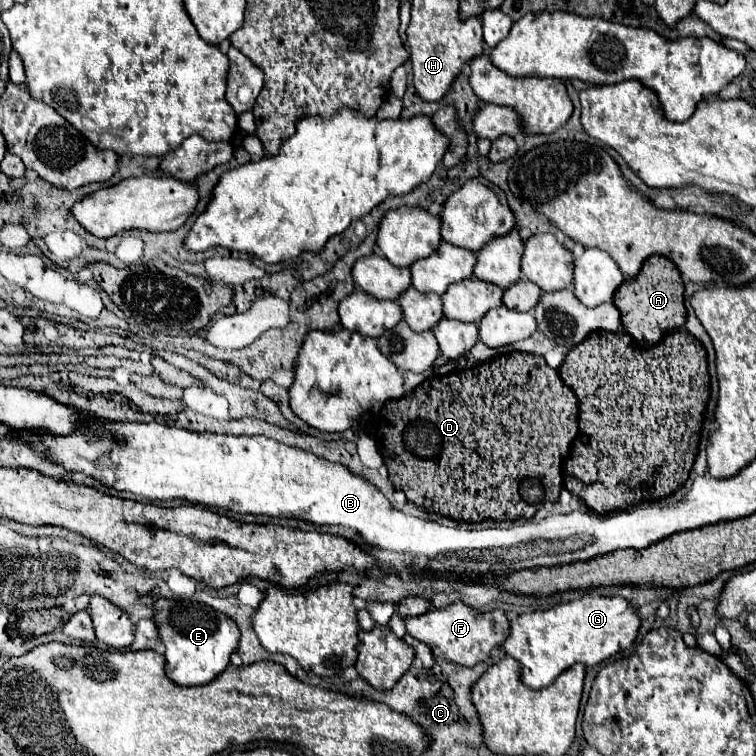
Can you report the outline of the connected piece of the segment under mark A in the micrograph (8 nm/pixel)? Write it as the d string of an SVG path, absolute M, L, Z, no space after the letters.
M651 256L643 262L637 278L627 278L613 294L613 304L621 312L621 324L627 334L631 334L639 346L655 346L669 330L683 326L685 304L683 304L683 282L677 266L665 256Z

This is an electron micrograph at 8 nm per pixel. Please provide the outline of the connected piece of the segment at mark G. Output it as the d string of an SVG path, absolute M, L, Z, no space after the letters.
M583 596L557 604L549 610L535 610L511 622L511 636L503 642L507 656L521 662L523 682L531 688L549 686L561 672L581 662L595 666L613 654L629 648L637 638L641 618L637 608L621 596Z

